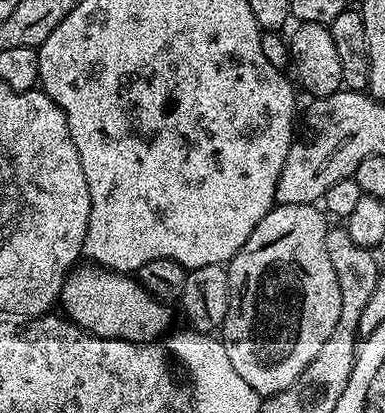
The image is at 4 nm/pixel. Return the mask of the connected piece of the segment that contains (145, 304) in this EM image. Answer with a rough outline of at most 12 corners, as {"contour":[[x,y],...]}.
{"contour":[[74,267],[59,303],[104,339],[152,343],[168,306],[132,274]]}

